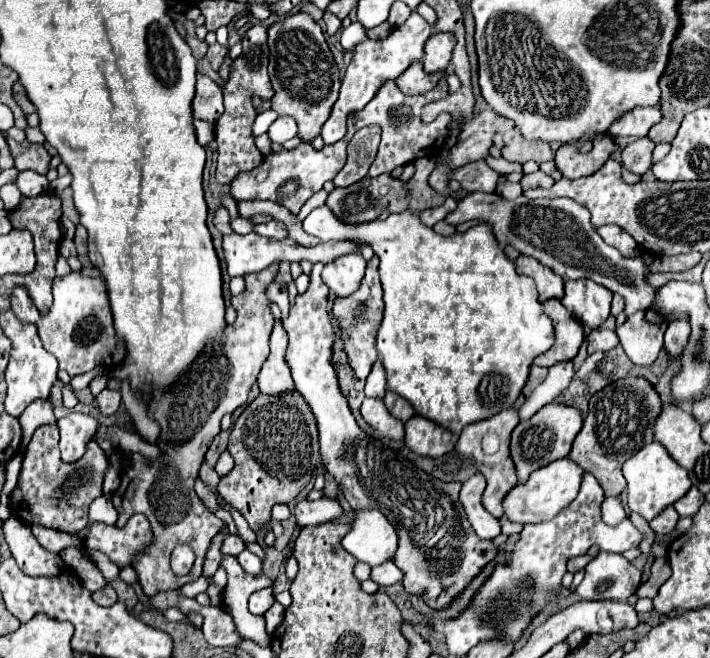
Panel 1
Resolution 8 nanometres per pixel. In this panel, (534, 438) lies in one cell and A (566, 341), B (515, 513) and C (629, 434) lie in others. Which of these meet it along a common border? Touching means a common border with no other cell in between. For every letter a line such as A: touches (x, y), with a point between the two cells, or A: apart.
A: apart
B: touches (542, 467)
C: touches (576, 436)

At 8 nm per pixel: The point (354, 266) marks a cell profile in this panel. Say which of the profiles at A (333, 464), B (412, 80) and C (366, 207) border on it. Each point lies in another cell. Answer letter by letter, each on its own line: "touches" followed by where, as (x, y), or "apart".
A: touches (322, 279)
B: apart
C: apart

